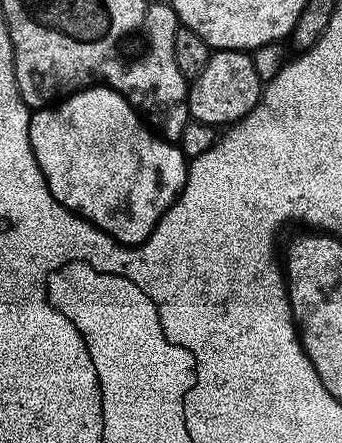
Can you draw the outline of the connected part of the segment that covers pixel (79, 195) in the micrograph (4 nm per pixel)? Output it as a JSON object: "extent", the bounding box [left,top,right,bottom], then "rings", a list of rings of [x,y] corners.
{"extent":[30,89,190,245],"rings":[[[83,89],[49,109],[37,110],[30,118],[30,138],[36,163],[54,198],[65,209],[83,217],[122,245],[143,245],[157,231],[164,215],[178,202],[188,183],[190,161],[181,148],[151,131],[114,89]]]}

